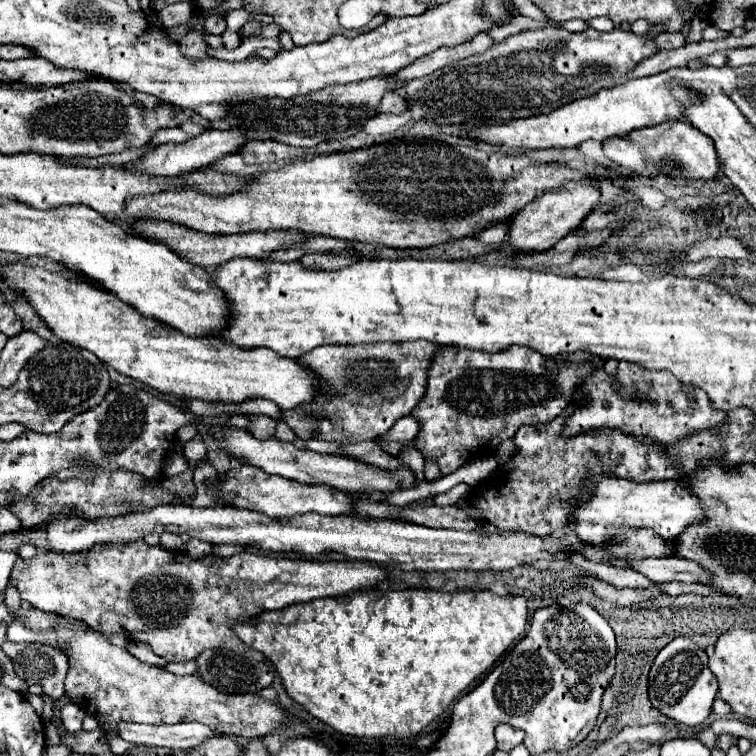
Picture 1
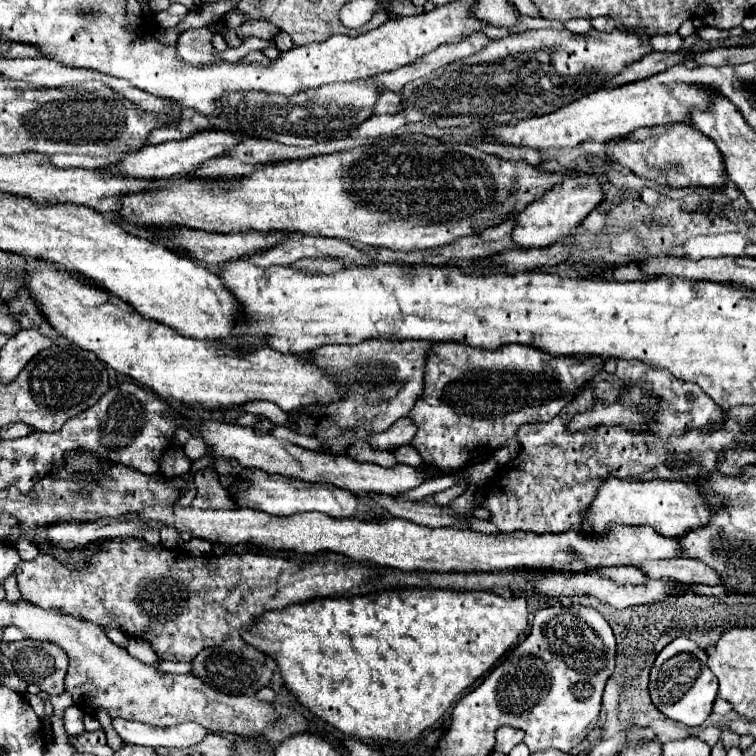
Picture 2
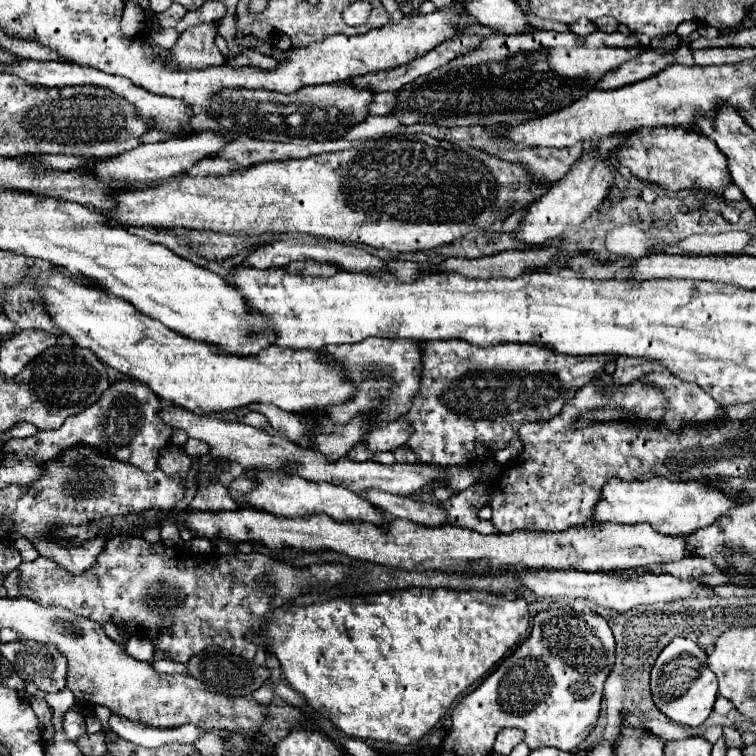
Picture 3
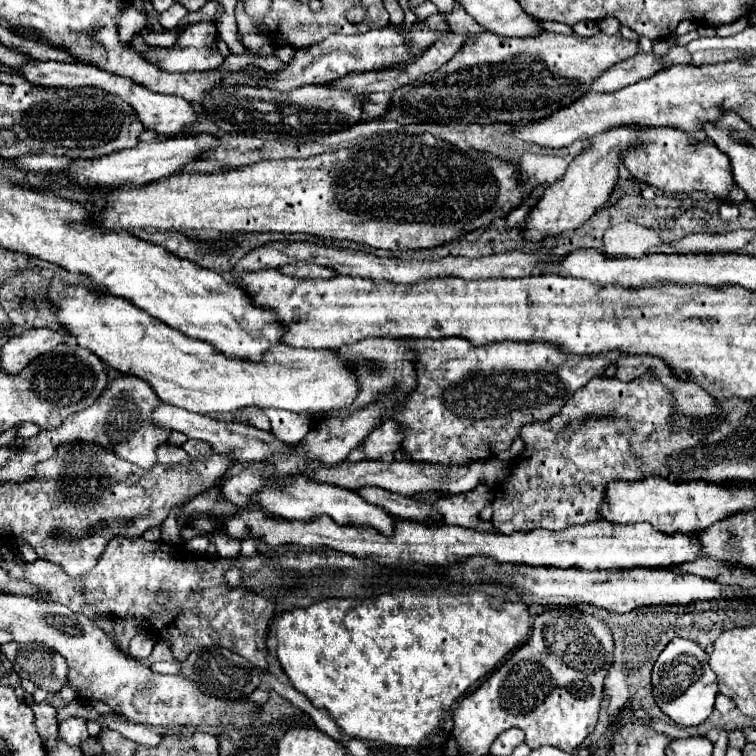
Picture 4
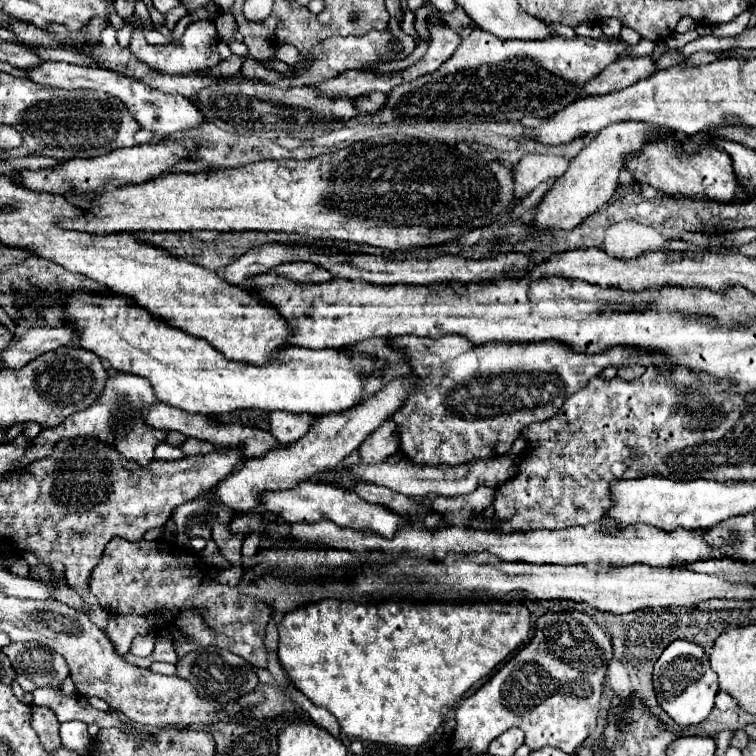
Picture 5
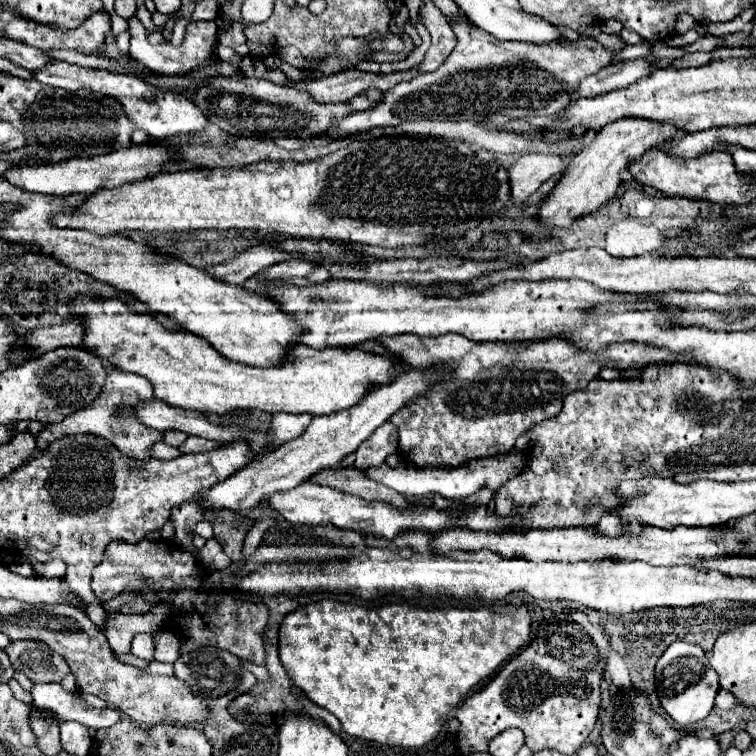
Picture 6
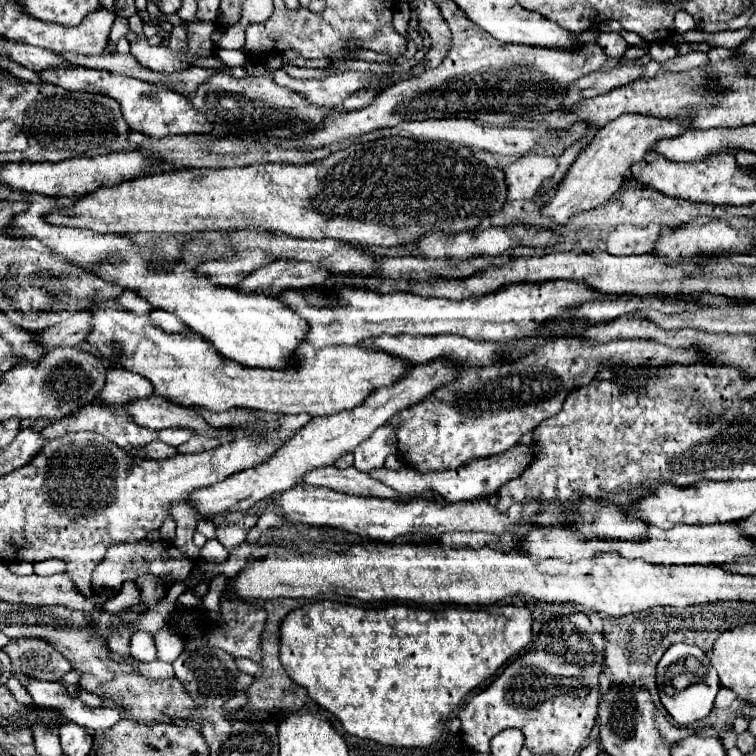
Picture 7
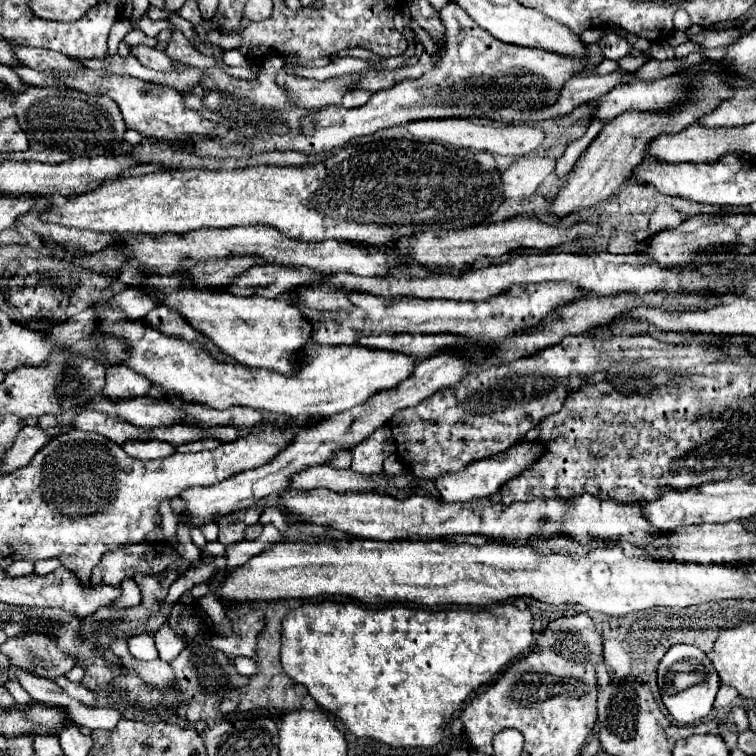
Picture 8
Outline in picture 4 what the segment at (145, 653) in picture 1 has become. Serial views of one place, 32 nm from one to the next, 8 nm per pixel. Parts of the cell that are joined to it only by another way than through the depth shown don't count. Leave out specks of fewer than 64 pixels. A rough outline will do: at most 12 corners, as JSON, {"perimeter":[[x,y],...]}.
{"perimeter":[[152,636],[132,638],[128,654],[148,658],[154,646]]}

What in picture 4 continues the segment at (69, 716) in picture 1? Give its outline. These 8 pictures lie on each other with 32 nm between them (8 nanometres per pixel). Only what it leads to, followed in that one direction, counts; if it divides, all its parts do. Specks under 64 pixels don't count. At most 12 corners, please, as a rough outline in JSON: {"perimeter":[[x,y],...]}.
{"perimeter":[[70,718],[60,724],[60,738],[80,748],[88,730],[84,720]]}

